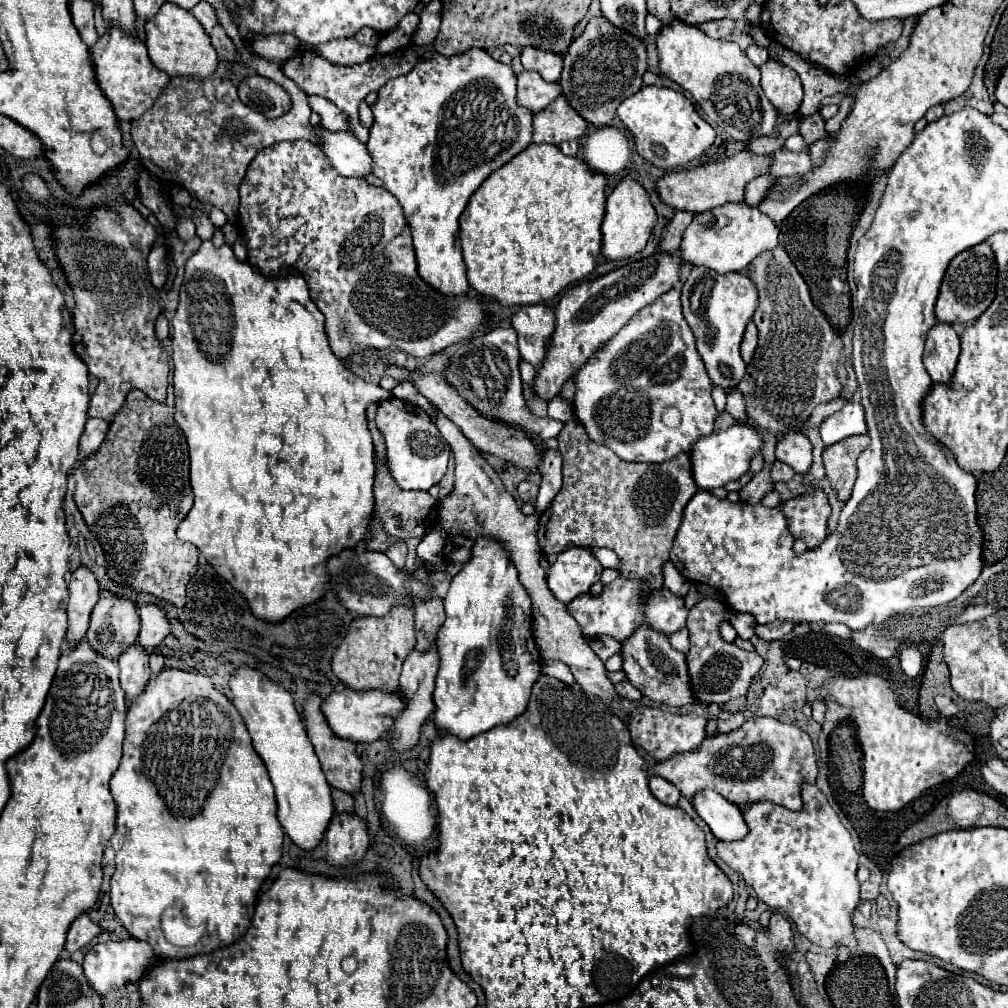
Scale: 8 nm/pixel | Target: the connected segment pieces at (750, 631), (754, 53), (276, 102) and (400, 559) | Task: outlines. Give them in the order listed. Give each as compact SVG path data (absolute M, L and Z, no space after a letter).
M731 614L729 624L735 628L737 636L743 640L749 640L755 634L755 618L749 614Z
M751 44L745 54L747 54L747 58L749 58L755 66L763 66L763 64L769 60L767 48L761 48L761 46L757 46L757 44Z
M259 74L249 76L239 84L239 98L245 106L267 118L277 118L291 110L289 94L279 84Z
M397 540L395 544L391 544L391 546L385 550L385 554L389 556L389 560L391 560L395 566L403 568L403 566L405 566L405 556L407 556L407 546L405 546L403 540Z

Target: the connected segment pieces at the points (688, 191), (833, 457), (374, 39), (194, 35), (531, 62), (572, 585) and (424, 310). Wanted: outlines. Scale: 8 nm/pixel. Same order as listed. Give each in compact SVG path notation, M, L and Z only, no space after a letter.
M743 150L721 162L703 164L703 166L679 170L679 172L667 172L661 178L657 178L655 190L659 194L659 200L671 206L673 210L685 210L691 214L699 214L699 212L713 210L715 206L721 206L727 202L743 202L743 190L747 182L767 172L769 164L771 164L771 156L757 156L751 150Z
M851 436L827 446L823 452L825 472L839 502L847 502L857 478L857 456L869 446L869 436Z
M361 28L357 34L355 34L355 40L361 42L361 44L367 44L367 46L377 46L379 42L379 34L371 28Z
M169 2L161 6L155 18L145 24L145 44L149 48L149 58L155 68L169 76L199 76L201 80L211 76L217 68L217 52L211 46L207 32L195 22L195 16L187 10L179 10L179 6L171 6Z
M523 48L521 52L521 64L525 70L535 70L541 74L545 82L557 82L563 68L563 58L551 52Z
M569 548L559 554L547 572L547 584L557 600L569 604L601 578L603 566L587 548Z
M293 140L263 148L249 164L239 184L239 194L241 234L247 256L251 256L247 262L265 278L285 276L289 270L297 270L305 278L311 300L325 316L329 346L339 360L363 350L401 350L415 358L425 358L485 328L487 314L479 298L445 298L419 280L411 230L393 194L367 184L365 178L341 176L319 146L307 140Z

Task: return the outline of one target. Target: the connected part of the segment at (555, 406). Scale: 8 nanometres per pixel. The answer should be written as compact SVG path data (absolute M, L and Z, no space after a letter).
M559 396L559 398L555 398L555 400L549 402L547 416L555 418L555 420L561 420L561 422L569 422L573 418L573 406Z

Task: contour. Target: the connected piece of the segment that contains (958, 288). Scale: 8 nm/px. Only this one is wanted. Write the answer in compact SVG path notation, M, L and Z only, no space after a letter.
M981 242L977 246L963 250L949 262L943 282L939 286L939 296L935 302L937 320L949 324L977 320L991 306L995 298L995 286L997 286L997 262L991 246L987 242Z

